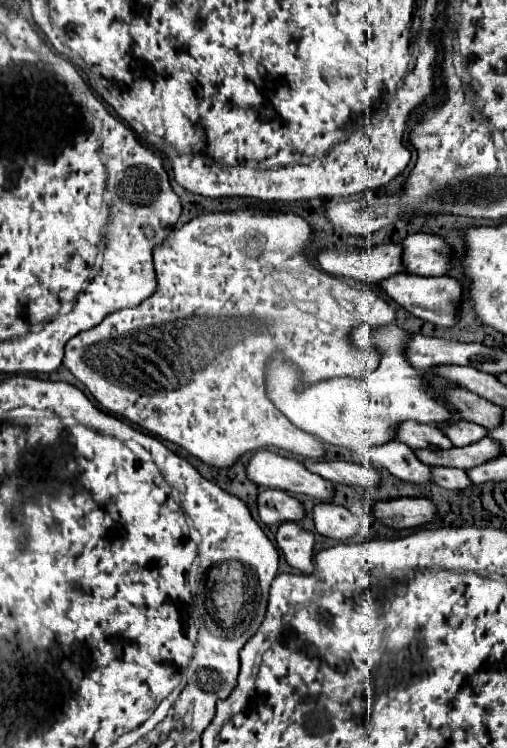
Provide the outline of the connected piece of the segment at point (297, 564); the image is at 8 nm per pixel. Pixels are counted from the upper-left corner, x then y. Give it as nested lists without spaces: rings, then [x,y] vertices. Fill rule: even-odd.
[[[284,522],[276,532],[276,544],[292,568],[298,568],[304,574],[314,570],[314,534],[310,530],[304,530],[296,522]]]

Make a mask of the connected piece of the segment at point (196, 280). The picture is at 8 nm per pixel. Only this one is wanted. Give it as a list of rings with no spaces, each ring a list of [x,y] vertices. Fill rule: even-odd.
[[[238,210],[238,212],[202,214],[202,216],[194,218],[194,220],[190,220],[180,230],[172,230],[170,236],[166,238],[166,242],[154,250],[154,268],[156,268],[156,276],[158,276],[156,294],[150,296],[148,300],[144,300],[136,308],[126,308],[126,310],[120,310],[120,312],[114,312],[112,316],[106,316],[96,328],[90,328],[90,330],[84,330],[84,332],[76,334],[66,344],[64,366],[90,390],[90,394],[106,410],[110,410],[112,414],[124,416],[126,420],[130,420],[132,424],[138,424],[142,430],[148,430],[154,436],[160,436],[164,440],[170,440],[170,442],[182,446],[192,456],[200,458],[202,462],[206,462],[210,466],[216,466],[216,468],[232,466],[238,456],[242,456],[246,452],[252,452],[252,450],[262,450],[262,448],[268,448],[268,446],[282,448],[282,450],[292,452],[292,454],[302,456],[302,458],[322,458],[324,456],[322,444],[314,436],[310,436],[308,432],[302,432],[292,422],[288,422],[288,418],[268,400],[266,388],[264,388],[264,366],[266,366],[268,356],[264,356],[264,348],[272,348],[272,352],[282,348],[284,354],[292,362],[296,362],[300,366],[306,382],[318,382],[318,380],[326,380],[326,378],[334,378],[334,376],[364,376],[366,368],[368,368],[366,354],[358,352],[348,342],[348,332],[352,330],[352,326],[360,326],[360,324],[378,326],[378,324],[394,322],[394,310],[370,286],[352,288],[344,280],[340,280],[336,276],[330,276],[330,274],[326,274],[322,270],[316,270],[308,262],[308,258],[302,254],[302,250],[304,250],[304,246],[306,246],[306,242],[310,238],[312,238],[312,232],[310,232],[308,222],[302,220],[296,214],[266,216],[266,214],[252,212],[252,210]],[[152,364],[160,372],[142,372],[146,368],[152,368]]]

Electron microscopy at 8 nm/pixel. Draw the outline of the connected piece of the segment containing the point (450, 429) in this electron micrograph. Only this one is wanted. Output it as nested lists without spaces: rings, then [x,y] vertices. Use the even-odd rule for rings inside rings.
[[[458,420],[452,424],[442,424],[442,432],[450,438],[450,442],[454,446],[464,446],[464,444],[472,444],[472,442],[484,438],[486,428],[480,424],[474,424],[474,422]]]

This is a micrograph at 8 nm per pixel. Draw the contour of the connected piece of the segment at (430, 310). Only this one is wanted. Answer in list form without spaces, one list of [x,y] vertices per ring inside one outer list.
[[[398,272],[392,274],[384,280],[378,282],[378,286],[400,306],[404,306],[408,312],[414,316],[438,324],[438,326],[452,326],[456,322],[456,312],[458,312],[458,302],[462,296],[462,286],[458,280],[450,276],[418,276],[418,274],[408,274],[408,272]]]

